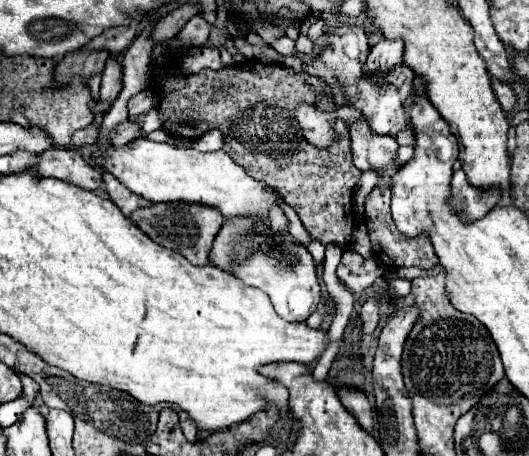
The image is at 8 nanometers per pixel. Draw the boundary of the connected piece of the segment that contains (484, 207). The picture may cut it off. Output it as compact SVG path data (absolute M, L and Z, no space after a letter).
M464 170L454 172L452 176L452 196L450 196L450 206L454 208L454 212L462 214L462 218L466 222L472 220L480 220L482 216L486 216L500 200L500 192L498 190L478 190L472 188L464 176Z

